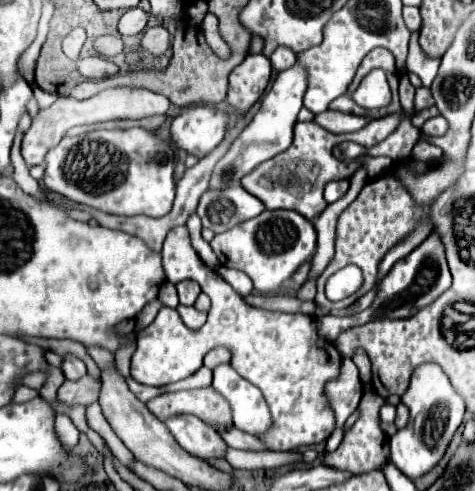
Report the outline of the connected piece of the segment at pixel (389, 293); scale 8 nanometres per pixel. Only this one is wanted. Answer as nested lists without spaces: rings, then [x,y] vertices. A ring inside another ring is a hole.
[[[434,231],[422,245],[418,245],[408,257],[398,261],[396,267],[392,267],[392,271],[380,283],[380,293],[370,309],[342,319],[342,321],[346,321],[344,329],[354,327],[354,325],[364,325],[378,317],[390,317],[390,319],[410,317],[418,309],[422,309],[422,307],[430,305],[434,299],[438,299],[446,289],[450,289],[450,285],[452,285],[452,275],[450,275],[450,269],[446,263],[444,245],[440,241],[440,235]]]

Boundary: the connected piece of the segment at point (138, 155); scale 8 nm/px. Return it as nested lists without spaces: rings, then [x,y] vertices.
[[[98,129],[78,137],[64,137],[46,155],[44,185],[76,203],[112,215],[162,217],[174,203],[174,149],[168,139],[148,129]]]

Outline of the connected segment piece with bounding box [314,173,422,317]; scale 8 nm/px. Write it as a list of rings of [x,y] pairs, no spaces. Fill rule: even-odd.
[[[386,173],[384,177],[374,179],[374,181],[364,185],[364,189],[356,197],[356,201],[350,203],[342,211],[342,215],[338,219],[338,227],[336,227],[334,259],[317,279],[317,293],[314,301],[316,307],[318,307],[318,311],[316,311],[318,317],[326,315],[332,309],[349,307],[360,299],[366,291],[370,291],[374,287],[378,275],[378,263],[382,261],[385,254],[392,248],[392,245],[396,245],[400,239],[404,239],[404,235],[408,235],[408,231],[412,231],[412,227],[416,225],[416,219],[420,217],[420,213],[422,211],[416,209],[414,199],[412,199],[410,193],[396,181],[396,177],[392,173]],[[364,213],[372,213],[372,215],[364,217]],[[344,247],[348,247],[348,249],[344,251]],[[338,257],[344,257],[344,259],[338,261]],[[350,264],[358,265],[362,269],[362,273],[364,273],[362,287],[354,295],[342,299],[342,301],[328,301],[324,290],[328,275],[332,275],[338,269]]]

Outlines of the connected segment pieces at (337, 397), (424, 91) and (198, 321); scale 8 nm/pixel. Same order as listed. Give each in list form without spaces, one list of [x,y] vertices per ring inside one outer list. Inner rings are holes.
[[[343,357],[340,375],[326,385],[326,399],[336,415],[336,427],[342,427],[344,421],[356,411],[362,397],[362,383],[358,369],[350,357]]]
[[[420,87],[416,89],[416,99],[414,99],[414,107],[416,111],[422,111],[422,109],[428,109],[434,105],[434,99],[430,95],[430,89],[428,87]]]
[[[178,305],[176,309],[178,309],[178,313],[180,313],[180,317],[182,317],[182,321],[186,323],[188,329],[200,329],[202,323],[206,321],[206,313],[198,311],[196,307],[184,307],[184,305]]]

